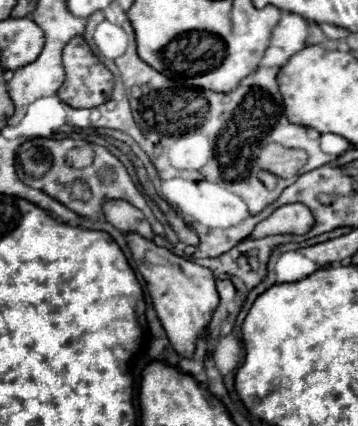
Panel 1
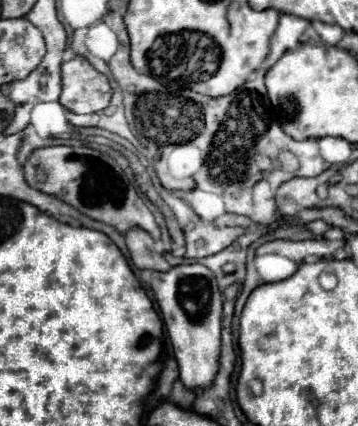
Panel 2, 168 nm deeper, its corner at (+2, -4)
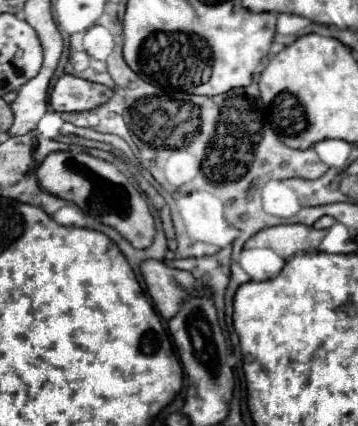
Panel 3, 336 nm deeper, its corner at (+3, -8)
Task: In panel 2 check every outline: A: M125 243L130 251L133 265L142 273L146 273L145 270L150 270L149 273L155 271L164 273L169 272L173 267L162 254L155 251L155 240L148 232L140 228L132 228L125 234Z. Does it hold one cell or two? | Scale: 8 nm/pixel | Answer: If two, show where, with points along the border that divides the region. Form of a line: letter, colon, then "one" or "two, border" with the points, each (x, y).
A: one

